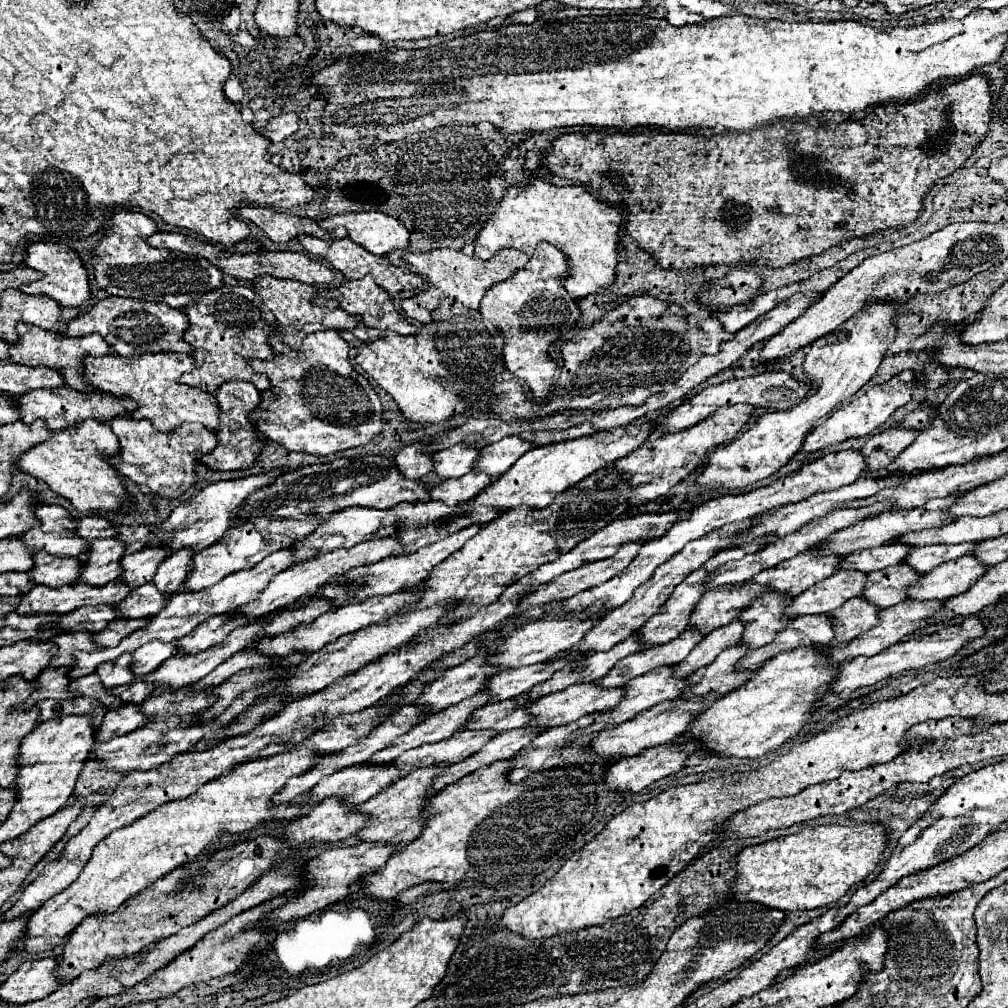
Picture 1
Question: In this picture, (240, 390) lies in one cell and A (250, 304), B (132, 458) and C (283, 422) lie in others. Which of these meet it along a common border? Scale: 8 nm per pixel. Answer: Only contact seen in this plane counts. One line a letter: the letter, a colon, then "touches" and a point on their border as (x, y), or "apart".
A: touches (238, 379)
B: touches (209, 451)
C: touches (250, 414)

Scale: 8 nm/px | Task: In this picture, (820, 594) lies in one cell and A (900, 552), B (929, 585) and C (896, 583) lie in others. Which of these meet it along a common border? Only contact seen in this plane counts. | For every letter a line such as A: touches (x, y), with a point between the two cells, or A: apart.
A: touches (854, 569)
B: apart
C: touches (864, 585)

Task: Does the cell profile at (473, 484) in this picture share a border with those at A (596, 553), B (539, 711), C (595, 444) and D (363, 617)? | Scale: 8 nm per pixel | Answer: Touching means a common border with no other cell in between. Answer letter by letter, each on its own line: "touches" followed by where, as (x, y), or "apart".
A: apart
B: apart
C: touches (479, 493)
D: apart

